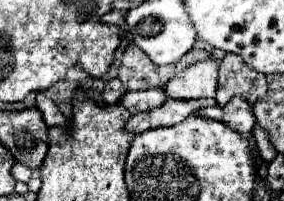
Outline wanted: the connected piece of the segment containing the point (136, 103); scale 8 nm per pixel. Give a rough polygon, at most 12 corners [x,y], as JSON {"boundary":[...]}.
{"boundary":[[162,88],[126,92],[120,106],[134,116],[166,102]]}

